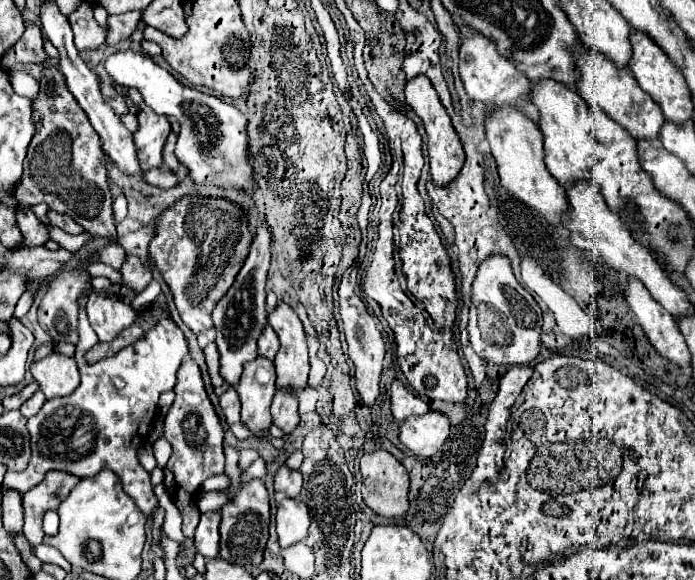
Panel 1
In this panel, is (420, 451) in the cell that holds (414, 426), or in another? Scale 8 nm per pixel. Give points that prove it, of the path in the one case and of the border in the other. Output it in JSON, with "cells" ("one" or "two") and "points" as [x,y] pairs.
{"cells":"one","points":[[421,437]]}

